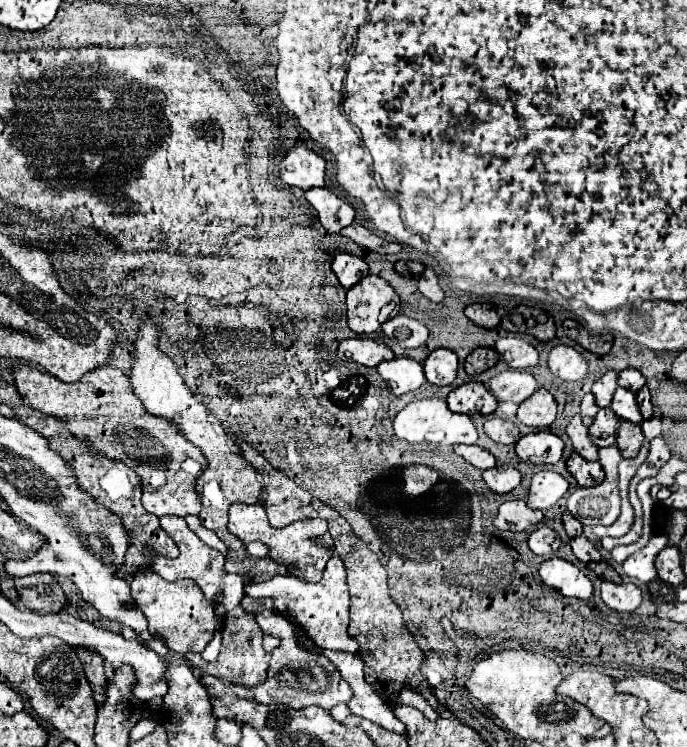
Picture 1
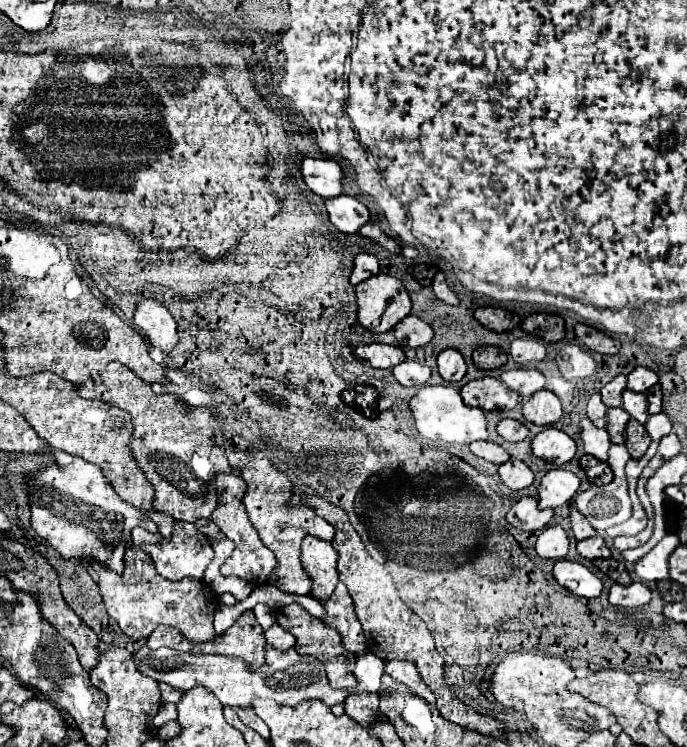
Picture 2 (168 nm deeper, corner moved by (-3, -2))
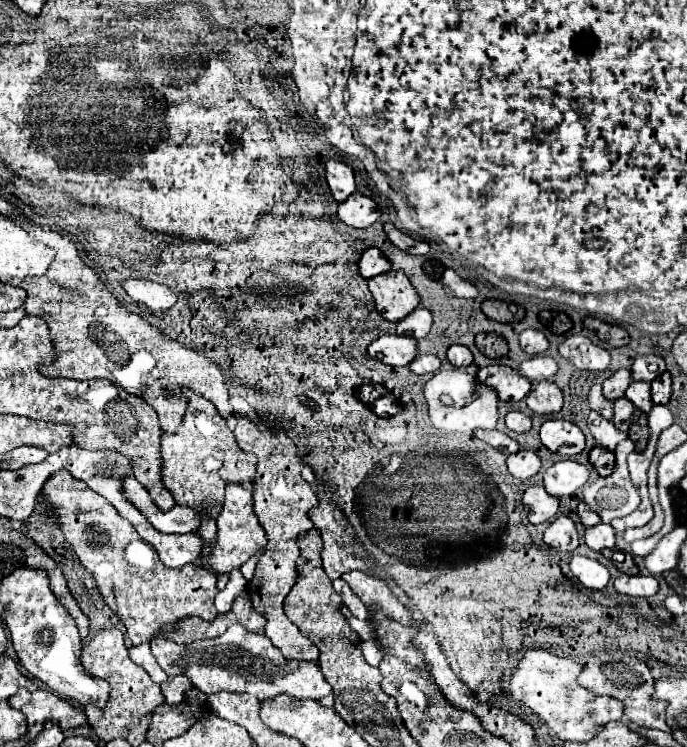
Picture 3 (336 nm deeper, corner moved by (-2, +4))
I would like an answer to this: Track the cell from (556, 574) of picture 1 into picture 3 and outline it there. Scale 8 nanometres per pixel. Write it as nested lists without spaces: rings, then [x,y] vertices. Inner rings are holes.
[[[572,556],[570,560],[570,570],[574,572],[574,576],[592,590],[602,590],[606,588],[608,580],[610,580],[610,572],[606,570],[604,564],[600,564],[598,560],[592,558],[584,558],[584,556]]]

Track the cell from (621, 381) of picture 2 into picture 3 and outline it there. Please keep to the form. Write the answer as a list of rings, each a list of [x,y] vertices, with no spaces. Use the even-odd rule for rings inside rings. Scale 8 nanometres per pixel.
[[[618,370],[614,372],[602,386],[604,386],[604,396],[610,398],[610,400],[616,400],[616,398],[622,398],[626,388],[630,386],[632,382],[632,374],[630,370]]]

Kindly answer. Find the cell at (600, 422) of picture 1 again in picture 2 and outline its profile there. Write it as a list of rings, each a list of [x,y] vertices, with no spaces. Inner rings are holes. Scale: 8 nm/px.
[[[609,408],[607,410],[607,432],[611,444],[625,442],[625,426],[629,422],[629,414],[623,408]]]

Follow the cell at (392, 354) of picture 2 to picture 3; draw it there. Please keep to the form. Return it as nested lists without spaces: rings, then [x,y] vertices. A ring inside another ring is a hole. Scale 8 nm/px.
[[[380,336],[368,346],[368,354],[390,366],[408,366],[416,354],[416,338],[412,336]]]

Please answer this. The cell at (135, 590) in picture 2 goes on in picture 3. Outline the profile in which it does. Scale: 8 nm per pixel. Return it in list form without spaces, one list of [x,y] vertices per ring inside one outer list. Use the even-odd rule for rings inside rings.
[[[54,472],[44,482],[38,502],[52,506],[66,542],[74,548],[82,566],[94,576],[104,602],[124,622],[134,646],[150,642],[164,626],[178,622],[184,616],[200,616],[204,620],[214,620],[218,616],[218,610],[214,608],[214,596],[218,594],[216,574],[194,564],[174,570],[166,568],[154,548],[138,536],[134,526],[120,518],[106,498],[92,492],[70,472]]]

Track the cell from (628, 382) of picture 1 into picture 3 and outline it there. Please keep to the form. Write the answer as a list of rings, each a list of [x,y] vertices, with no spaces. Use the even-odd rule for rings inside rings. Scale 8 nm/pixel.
[[[646,354],[646,356],[638,356],[632,364],[632,378],[634,380],[644,380],[644,382],[652,382],[654,378],[658,378],[664,372],[664,360],[656,354]]]

